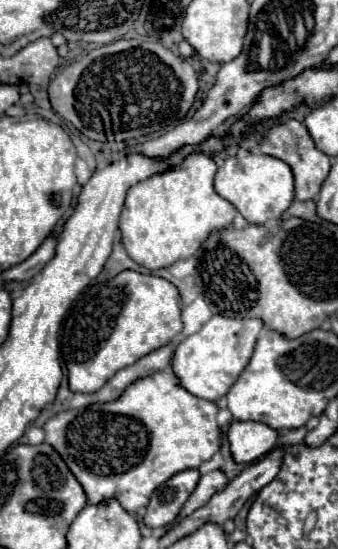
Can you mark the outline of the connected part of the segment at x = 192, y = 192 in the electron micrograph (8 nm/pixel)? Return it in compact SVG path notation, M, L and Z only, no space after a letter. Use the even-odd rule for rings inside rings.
M194 151L194 153L188 153L180 165L170 167L164 173L156 173L128 189L126 203L124 203L124 209L120 215L120 231L122 231L122 245L136 263L140 263L146 269L170 267L172 263L176 263L180 259L192 257L200 249L200 243L212 231L232 225L236 207L214 191L216 169L218 167L210 155Z

